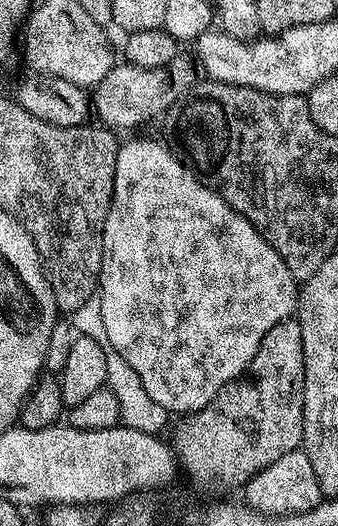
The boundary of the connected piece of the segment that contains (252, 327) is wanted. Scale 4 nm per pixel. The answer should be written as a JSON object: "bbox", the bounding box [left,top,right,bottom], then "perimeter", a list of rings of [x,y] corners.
{"bbox":[98,139,298,414],"perimeter":[[[125,139],[121,143],[114,174],[112,205],[104,227],[104,263],[100,266],[98,281],[98,299],[102,306],[102,336],[105,336],[103,339],[116,348],[118,354],[126,358],[126,362],[130,362],[138,378],[142,378],[146,394],[150,394],[150,398],[154,398],[154,402],[158,402],[158,406],[165,408],[169,414],[200,412],[229,384],[239,381],[251,369],[252,359],[258,354],[258,348],[266,334],[270,334],[270,330],[274,330],[283,320],[289,319],[298,308],[298,281],[280,257],[280,253],[244,215],[234,211],[224,201],[223,195],[215,187],[205,183],[183,159],[181,160],[156,140]]]}

